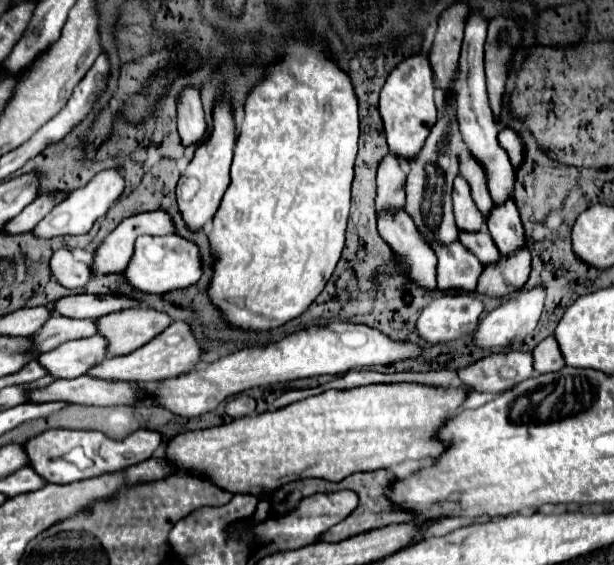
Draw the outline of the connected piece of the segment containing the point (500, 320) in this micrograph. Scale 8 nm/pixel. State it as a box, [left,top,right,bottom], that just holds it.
[475,284,547,348]

